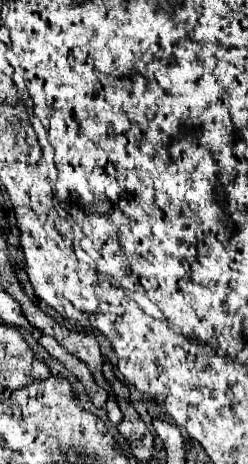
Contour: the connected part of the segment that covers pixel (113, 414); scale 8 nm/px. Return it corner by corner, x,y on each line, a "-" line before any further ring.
111,394
109,396
109,400
107,400
107,418
109,418
109,422
113,424
113,426
117,426
119,422
121,422
121,410
119,410
119,406
117,406
117,400
115,400
115,396

